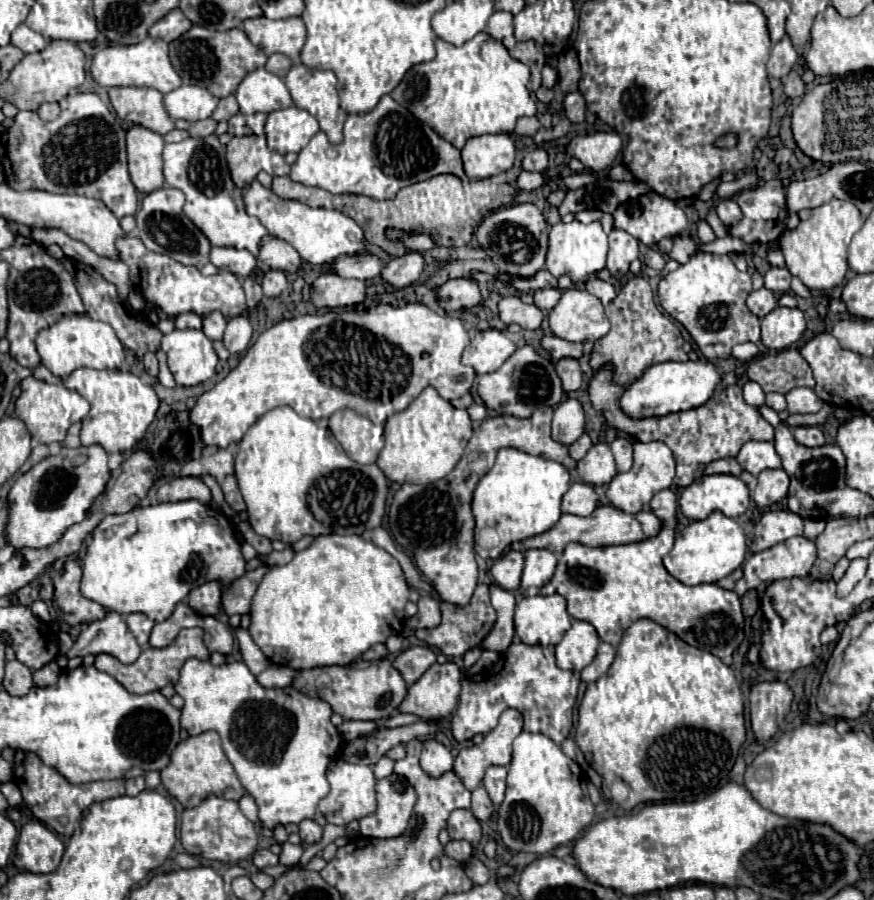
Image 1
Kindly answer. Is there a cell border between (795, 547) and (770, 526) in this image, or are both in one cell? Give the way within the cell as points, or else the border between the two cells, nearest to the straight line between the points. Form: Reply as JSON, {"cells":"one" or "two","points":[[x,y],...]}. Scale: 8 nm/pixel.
{"cells":"two","points":[[749,554],[756,554],[756,552],[773,548],[776,544],[784,542],[784,540],[789,540],[797,535],[803,535]]}

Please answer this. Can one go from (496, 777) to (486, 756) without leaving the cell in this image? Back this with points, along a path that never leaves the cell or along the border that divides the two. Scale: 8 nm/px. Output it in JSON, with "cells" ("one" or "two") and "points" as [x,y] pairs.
{"cells":"two","points":[[481,785],[486,770],[490,766],[498,765],[507,767]]}

